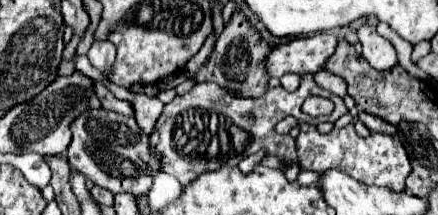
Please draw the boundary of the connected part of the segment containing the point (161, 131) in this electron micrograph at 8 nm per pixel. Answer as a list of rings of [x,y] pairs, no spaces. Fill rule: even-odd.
[[[313,74],[303,76],[301,86],[295,92],[287,92],[283,86],[279,86],[269,88],[261,98],[237,98],[213,82],[201,82],[195,84],[191,92],[175,96],[175,100],[165,106],[165,112],[161,114],[161,120],[157,120],[155,130],[151,134],[151,146],[163,154],[165,162],[163,172],[175,176],[181,184],[189,184],[197,176],[217,170],[225,164],[237,166],[245,156],[255,154],[259,150],[263,150],[265,156],[277,156],[283,164],[285,178],[297,180],[299,166],[297,166],[295,140],[291,136],[277,134],[275,124],[285,116],[293,116],[299,122],[317,126],[321,122],[335,122],[347,112],[349,110],[343,104],[343,98],[331,94],[329,90],[319,88]],[[315,94],[333,100],[335,110],[329,116],[313,118],[301,110],[305,98]]]

